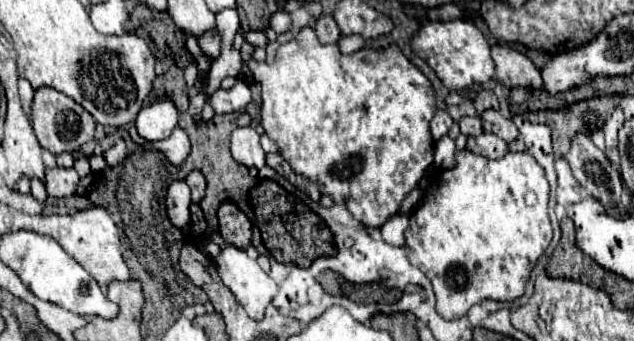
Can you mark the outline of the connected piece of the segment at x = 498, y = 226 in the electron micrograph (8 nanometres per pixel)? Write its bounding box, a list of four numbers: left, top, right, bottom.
[405,149,553,319]

